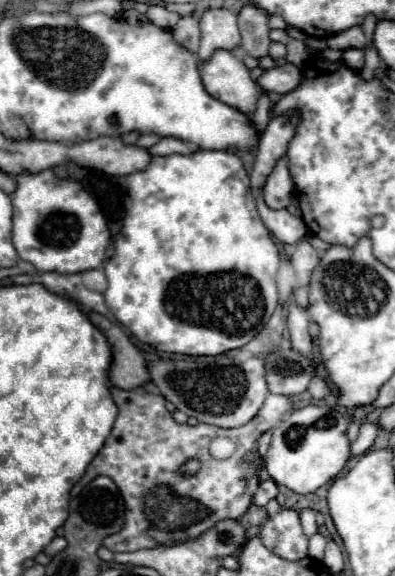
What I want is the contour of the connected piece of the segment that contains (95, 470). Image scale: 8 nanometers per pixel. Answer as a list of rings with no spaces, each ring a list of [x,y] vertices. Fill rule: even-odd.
[[[113,385],[111,395],[119,407],[119,415],[103,449],[77,483],[87,485],[89,479],[95,479],[97,475],[109,475],[123,493],[127,507],[125,527],[103,543],[111,551],[139,551],[145,547],[183,543],[195,539],[219,519],[239,519],[251,505],[253,493],[259,487],[259,469],[263,461],[257,453],[257,441],[265,431],[273,429],[285,417],[285,413],[291,411],[291,399],[287,395],[269,393],[259,415],[255,415],[245,427],[221,429],[205,423],[191,427],[173,421],[161,395],[147,391],[125,391]],[[221,435],[237,443],[235,455],[225,461],[209,455],[211,439]],[[191,457],[201,461],[201,469],[195,477],[183,477],[179,467]]]

